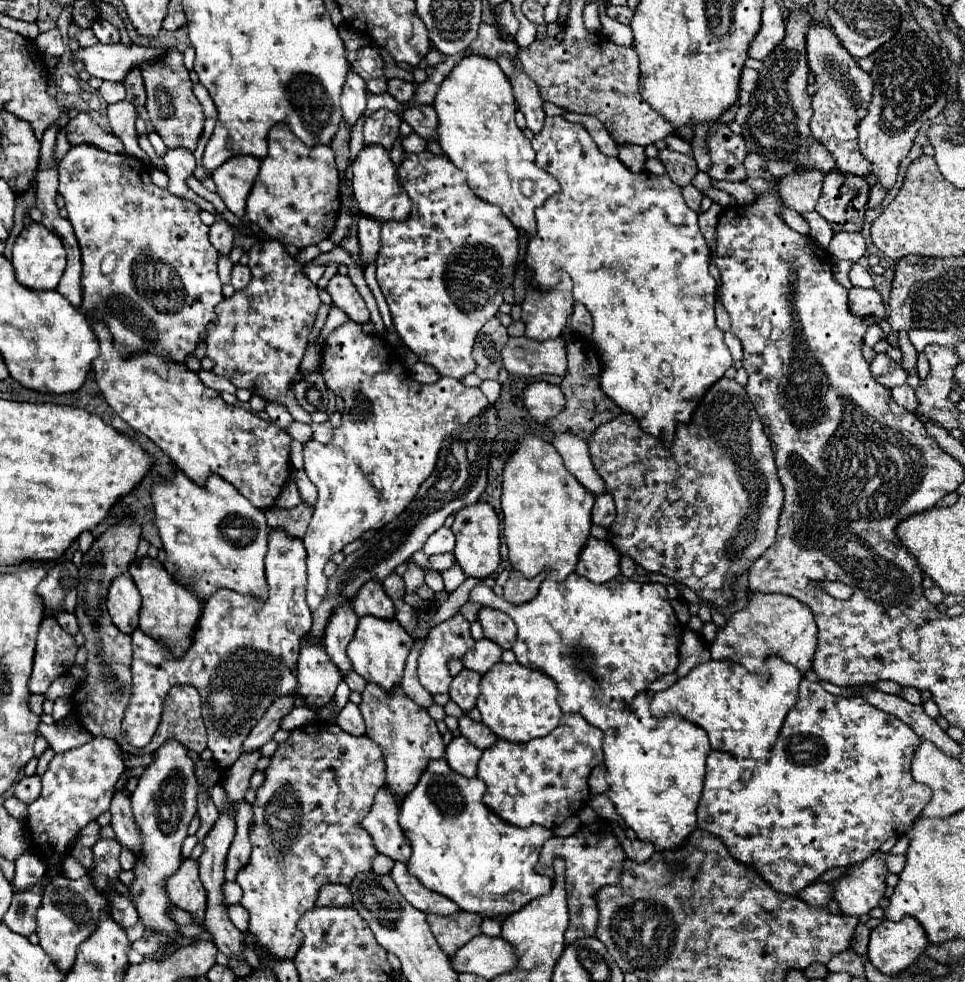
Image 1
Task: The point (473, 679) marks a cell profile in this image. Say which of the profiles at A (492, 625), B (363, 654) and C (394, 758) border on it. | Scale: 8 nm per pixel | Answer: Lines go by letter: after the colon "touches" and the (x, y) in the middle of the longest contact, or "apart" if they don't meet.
A: apart
B: apart
C: apart

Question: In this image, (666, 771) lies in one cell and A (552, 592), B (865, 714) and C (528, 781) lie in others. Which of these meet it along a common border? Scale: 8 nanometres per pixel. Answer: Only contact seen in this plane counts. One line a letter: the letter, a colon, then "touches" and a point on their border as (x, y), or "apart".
A: touches (613, 697)
B: touches (700, 797)
C: touches (602, 741)

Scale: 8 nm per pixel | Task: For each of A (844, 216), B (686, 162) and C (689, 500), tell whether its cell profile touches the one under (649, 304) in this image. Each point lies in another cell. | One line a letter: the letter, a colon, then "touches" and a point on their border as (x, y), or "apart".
A: apart
B: touches (671, 180)
C: touches (676, 425)

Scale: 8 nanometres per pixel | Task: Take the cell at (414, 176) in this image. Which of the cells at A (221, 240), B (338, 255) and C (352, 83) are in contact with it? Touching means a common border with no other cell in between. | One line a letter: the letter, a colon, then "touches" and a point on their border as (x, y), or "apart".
A: apart
B: apart
C: apart

